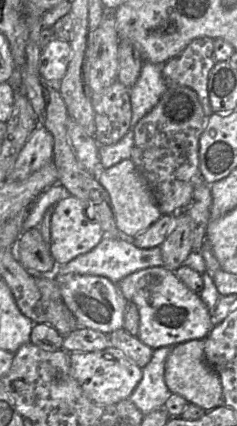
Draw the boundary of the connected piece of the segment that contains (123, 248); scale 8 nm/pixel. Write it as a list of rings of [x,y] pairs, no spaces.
[[[104,237],[97,246],[87,253],[81,254],[66,264],[56,266],[56,274],[98,275],[118,283],[126,276],[148,267],[163,266],[160,246],[139,248],[121,237]]]

